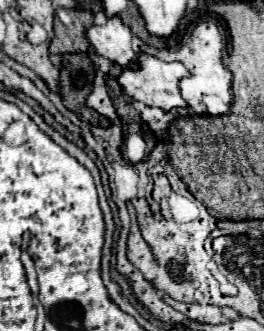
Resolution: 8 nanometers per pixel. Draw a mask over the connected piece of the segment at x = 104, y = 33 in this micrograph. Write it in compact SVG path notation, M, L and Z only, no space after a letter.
M118 16L108 18L104 26L90 26L88 40L100 56L120 64L124 69L139 68L138 55L132 50L132 32Z

